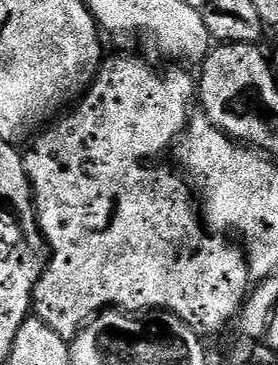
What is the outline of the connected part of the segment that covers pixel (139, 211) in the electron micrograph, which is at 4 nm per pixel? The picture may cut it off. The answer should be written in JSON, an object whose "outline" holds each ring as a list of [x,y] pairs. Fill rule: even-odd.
{"outline":[[[115,55],[112,59],[111,56],[104,58],[99,70],[95,72],[95,80],[87,88],[87,94],[82,96],[66,114],[59,117],[64,117],[64,119],[56,118],[50,126],[40,130],[30,140],[30,143],[32,142],[31,152],[26,152],[23,155],[27,180],[31,183],[33,206],[35,218],[39,224],[39,233],[43,236],[46,246],[49,248],[49,258],[46,260],[43,276],[35,286],[33,315],[34,318],[40,319],[45,325],[49,325],[49,329],[53,329],[53,333],[57,333],[63,339],[68,341],[74,339],[75,334],[81,330],[84,323],[108,309],[132,313],[171,311],[177,317],[181,317],[181,321],[185,321],[185,325],[189,325],[194,331],[200,333],[219,331],[230,319],[232,322],[238,316],[239,309],[243,306],[243,301],[249,294],[249,284],[252,282],[252,278],[251,271],[247,268],[246,254],[240,248],[238,251],[227,240],[230,238],[216,237],[204,226],[201,222],[200,212],[196,208],[195,211],[191,208],[192,184],[178,170],[175,172],[170,171],[167,167],[154,167],[153,164],[146,163],[143,160],[157,158],[175,138],[176,142],[186,132],[187,124],[193,114],[191,99],[193,103],[197,95],[197,83],[193,75],[190,75],[187,71],[182,71],[179,67],[182,66],[171,65],[168,71],[158,71],[153,64],[146,63],[143,59],[134,59],[131,55]]]}

